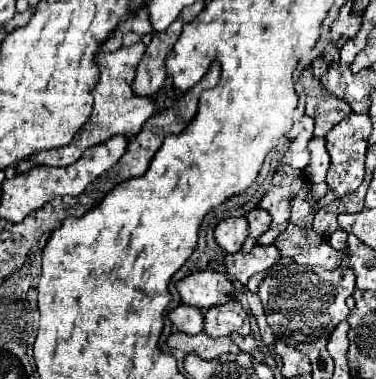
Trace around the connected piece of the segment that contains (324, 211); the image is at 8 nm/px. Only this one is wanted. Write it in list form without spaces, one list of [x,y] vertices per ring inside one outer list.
[[[320,208],[320,212],[316,212],[316,216],[314,216],[314,228],[318,228],[320,236],[328,238],[332,232],[338,230],[336,214],[332,214],[328,208]]]

